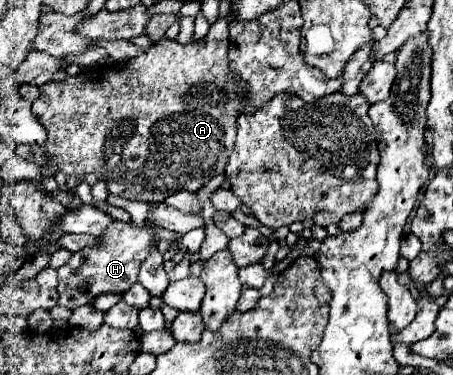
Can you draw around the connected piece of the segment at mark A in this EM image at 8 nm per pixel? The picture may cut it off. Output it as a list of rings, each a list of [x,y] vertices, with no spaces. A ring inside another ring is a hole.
[[[217,19],[201,45],[182,45],[175,39],[161,39],[159,43],[151,45],[151,49],[147,49],[147,53],[143,53],[141,57],[135,57],[135,59],[129,59],[123,63],[115,63],[109,67],[101,67],[101,69],[91,69],[91,73],[79,73],[75,77],[67,77],[61,83],[49,81],[39,87],[41,97],[37,101],[33,101],[33,113],[45,125],[47,141],[41,147],[19,145],[17,153],[27,161],[35,161],[37,165],[43,165],[45,155],[49,155],[51,157],[49,169],[41,169],[41,173],[47,177],[53,177],[59,169],[65,171],[67,177],[81,177],[81,175],[93,173],[93,175],[97,175],[97,179],[107,183],[109,193],[121,195],[131,201],[163,201],[165,197],[169,197],[177,191],[193,191],[195,193],[211,177],[221,175],[225,171],[225,163],[229,161],[229,155],[233,153],[233,143],[235,143],[235,135],[237,135],[237,117],[241,115],[241,105],[249,101],[247,83],[239,79],[239,85],[237,85],[237,75],[233,75],[233,69],[229,67],[229,63],[231,63],[231,59],[229,59],[229,29],[227,29],[225,19]]]

